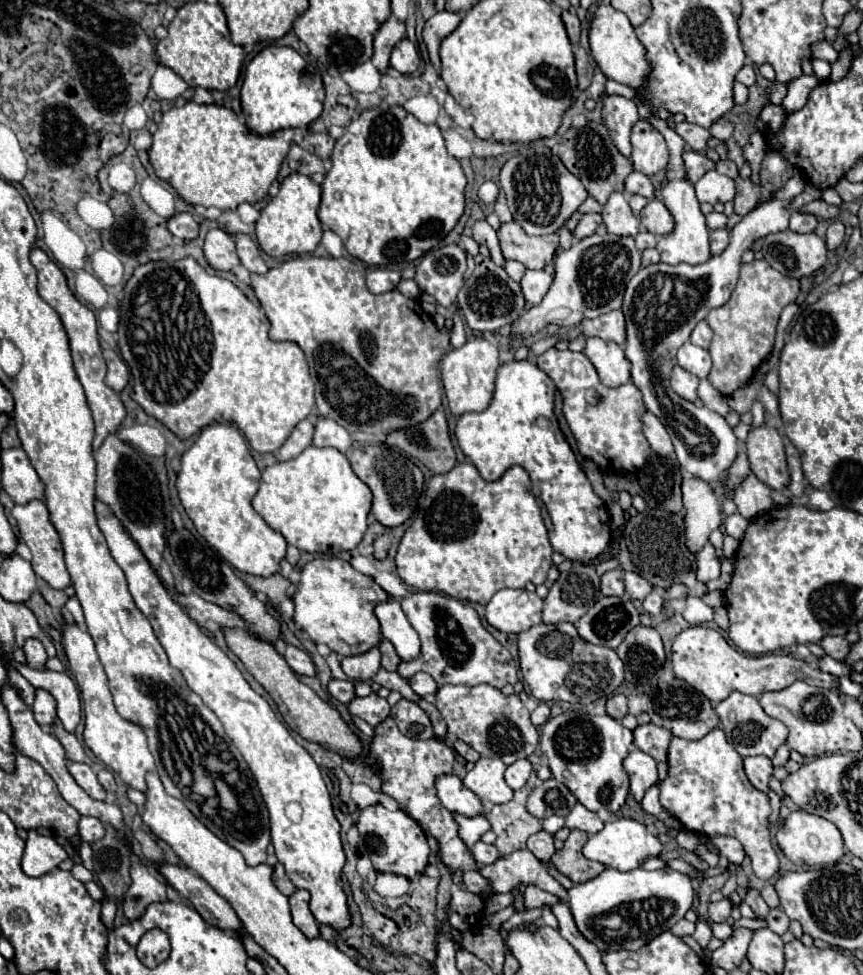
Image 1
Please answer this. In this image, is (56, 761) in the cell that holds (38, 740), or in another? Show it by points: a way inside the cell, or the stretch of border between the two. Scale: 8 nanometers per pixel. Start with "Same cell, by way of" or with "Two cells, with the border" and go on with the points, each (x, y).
Same cell, by way of (49, 750)

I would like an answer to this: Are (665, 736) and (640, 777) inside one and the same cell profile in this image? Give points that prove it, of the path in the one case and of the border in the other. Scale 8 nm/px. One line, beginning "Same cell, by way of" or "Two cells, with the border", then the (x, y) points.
Two cells, with the border (634, 747), (648, 753), (658, 762)

